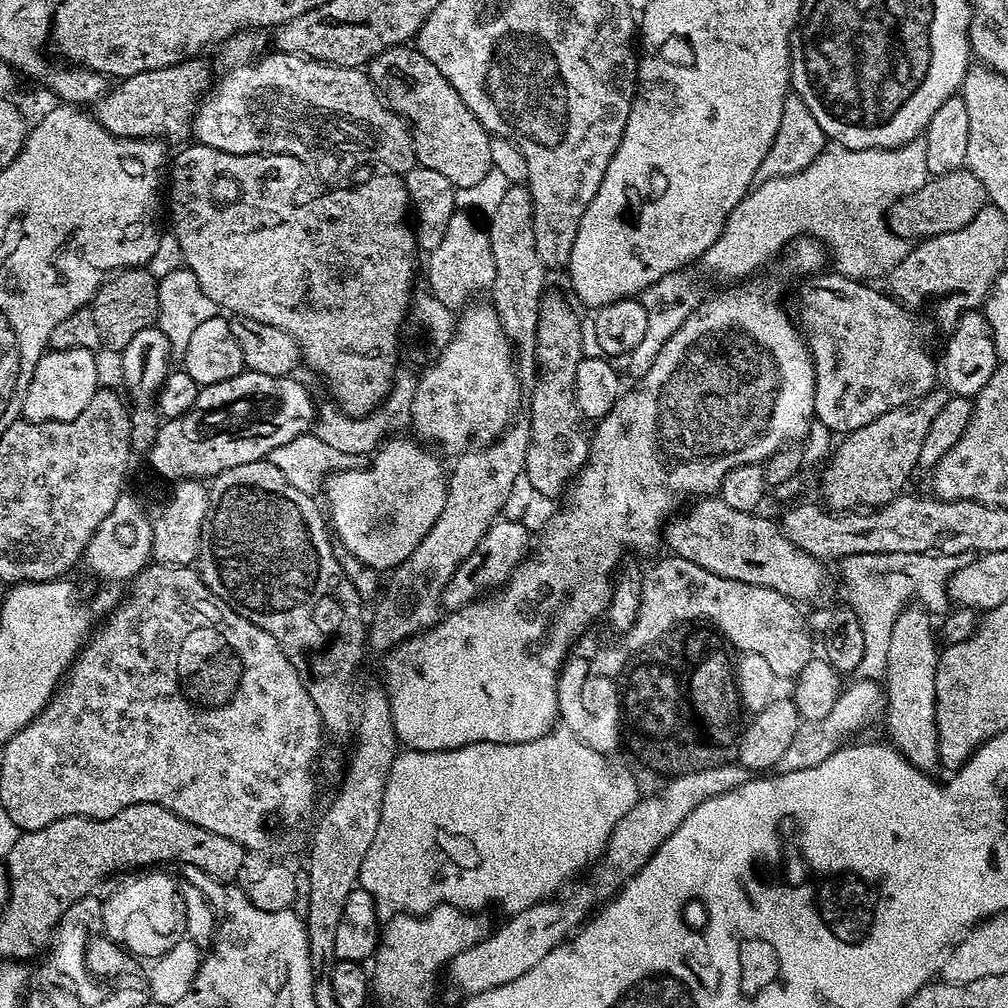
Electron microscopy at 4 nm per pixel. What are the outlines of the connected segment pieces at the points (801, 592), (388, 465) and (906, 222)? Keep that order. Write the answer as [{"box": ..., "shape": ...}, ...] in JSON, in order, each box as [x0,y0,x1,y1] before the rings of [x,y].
[{"box":[662,494,825,602],"shape":[[[716,494],[689,504],[684,513],[673,515],[662,529],[663,543],[668,543],[671,555],[686,558],[686,562],[694,562],[694,566],[722,578],[778,590],[793,602],[812,600],[823,590],[825,565],[796,548],[777,521],[775,524],[756,512],[734,510]]]},{"box":[322,438,446,570],"shape":[[[402,438],[385,439],[371,457],[369,468],[337,470],[322,484],[328,495],[326,512],[335,539],[344,543],[343,551],[377,570],[391,570],[404,561],[444,509],[446,468],[444,472],[439,458],[427,452],[432,450],[423,443],[398,439]]]},{"box":[888,168,987,240],"shape":[[[967,168],[931,177],[921,190],[912,191],[897,199],[888,210],[889,231],[907,240],[928,239],[951,230],[961,229],[987,203],[985,187]]]}]

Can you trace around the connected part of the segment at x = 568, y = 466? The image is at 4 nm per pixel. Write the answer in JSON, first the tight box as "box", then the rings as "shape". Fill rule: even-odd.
{"box":[524,290,590,496],"shape":[[[552,290],[545,291],[545,294],[540,299],[540,305],[538,306],[538,330],[536,331],[536,378],[531,385],[530,391],[532,391],[532,398],[527,399],[526,408],[528,404],[528,413],[526,413],[526,419],[530,426],[530,442],[528,449],[526,450],[526,462],[524,463],[524,472],[530,478],[532,483],[533,493],[539,494],[540,492],[544,496],[556,496],[560,491],[569,487],[570,481],[580,473],[580,469],[584,467],[584,464],[588,460],[588,450],[590,447],[589,437],[584,436],[584,427],[586,427],[585,421],[582,419],[580,411],[578,410],[578,398],[574,394],[574,378],[578,378],[578,362],[582,362],[586,355],[586,349],[584,349],[584,332],[586,336],[586,328],[580,325],[580,316],[574,309],[568,305],[568,300],[560,292],[552,292]]]}

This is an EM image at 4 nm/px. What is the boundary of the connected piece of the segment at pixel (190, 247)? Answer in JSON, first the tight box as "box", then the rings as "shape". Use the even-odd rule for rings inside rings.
{"box":[166,142,418,417],"shape":[[[199,142],[189,143],[176,157],[171,157],[170,160],[170,180],[172,176],[172,189],[167,189],[166,196],[172,199],[172,224],[170,224],[170,230],[178,238],[178,243],[181,246],[181,252],[184,255],[183,263],[194,274],[194,278],[198,278],[198,286],[202,286],[202,290],[206,290],[206,294],[218,305],[221,309],[229,308],[232,311],[233,317],[245,316],[247,320],[253,320],[254,322],[262,322],[266,326],[278,326],[278,330],[286,330],[286,334],[290,334],[290,338],[294,338],[294,342],[300,347],[300,354],[303,363],[309,364],[322,379],[328,383],[328,388],[332,391],[332,396],[337,400],[335,403],[338,405],[339,411],[348,416],[361,417],[365,413],[370,413],[377,407],[385,396],[388,394],[390,387],[393,384],[394,371],[392,367],[396,364],[396,335],[401,335],[402,329],[406,324],[406,317],[408,315],[408,303],[412,300],[412,294],[414,291],[414,285],[412,285],[412,279],[416,276],[416,254],[418,255],[418,247],[416,242],[416,233],[413,225],[408,225],[408,214],[410,218],[410,201],[407,194],[407,188],[404,185],[403,179],[396,174],[380,174],[384,176],[372,176],[369,180],[364,180],[361,184],[356,184],[353,188],[340,189],[340,186],[336,186],[333,192],[324,192],[321,196],[312,196],[309,200],[303,200],[300,197],[300,187],[304,184],[304,176],[306,177],[306,169],[302,162],[298,162],[298,158],[293,156],[287,156],[286,154],[274,154],[273,152],[267,154],[246,154],[245,156],[235,156],[234,154],[226,154],[222,150],[214,150],[210,146]]]}

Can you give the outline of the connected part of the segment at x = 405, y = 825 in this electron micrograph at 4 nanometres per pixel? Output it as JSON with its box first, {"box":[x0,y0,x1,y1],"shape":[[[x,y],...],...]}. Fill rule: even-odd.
{"box":[359,726,642,922],"shape":[[[563,726],[553,728],[542,738],[521,744],[495,744],[483,740],[477,744],[467,744],[441,752],[401,751],[392,763],[388,775],[382,816],[378,822],[377,834],[361,864],[359,887],[365,888],[374,898],[376,912],[384,922],[401,914],[423,914],[439,904],[449,904],[468,914],[479,913],[484,910],[480,908],[486,907],[487,904],[500,904],[504,914],[511,914],[555,897],[565,885],[579,877],[576,875],[588,863],[591,865],[603,853],[614,826],[618,826],[621,818],[641,799],[642,791],[640,792],[639,786],[636,785],[631,770],[623,768],[620,764],[611,764],[608,760],[611,759],[605,753],[586,746],[586,742],[582,742],[569,728]]]}

